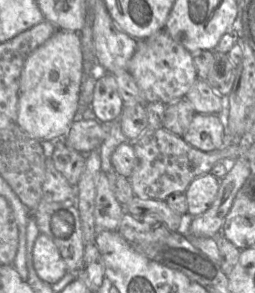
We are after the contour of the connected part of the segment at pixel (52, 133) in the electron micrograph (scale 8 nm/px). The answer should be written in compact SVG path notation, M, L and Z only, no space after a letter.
M58 29L48 40L46 40L43 44L38 46L35 50L33 50L29 56L27 57L22 72L20 76L20 88L19 88L19 102L18 102L18 117L17 117L17 125L30 134L32 137L42 141L42 140L63 140L66 135L68 129L75 119L79 117L79 108L80 108L80 91L81 91L81 83L84 73L84 51L81 42L81 36L78 32Z

